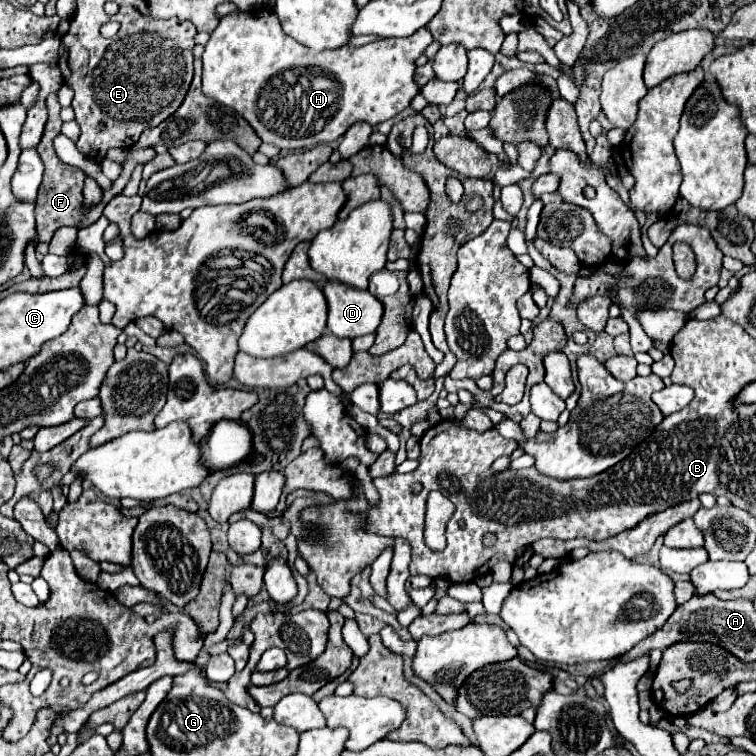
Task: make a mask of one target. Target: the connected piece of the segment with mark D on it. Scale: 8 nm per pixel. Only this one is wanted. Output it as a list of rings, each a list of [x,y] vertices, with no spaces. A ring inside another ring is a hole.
[[[325,283],[323,295],[329,307],[329,333],[341,339],[355,339],[377,331],[383,317],[383,305],[369,291],[349,289],[347,285],[337,283]]]

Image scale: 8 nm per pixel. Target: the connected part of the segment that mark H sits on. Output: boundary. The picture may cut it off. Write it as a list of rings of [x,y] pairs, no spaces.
[[[261,7],[255,13],[231,13],[221,17],[217,29],[211,33],[203,53],[203,95],[237,111],[249,121],[263,143],[279,149],[301,149],[321,143],[331,143],[341,137],[355,121],[377,125],[401,113],[409,101],[419,93],[415,77],[415,59],[423,55],[433,41],[431,33],[421,27],[403,39],[379,39],[351,51],[311,51],[285,35],[273,9]]]

